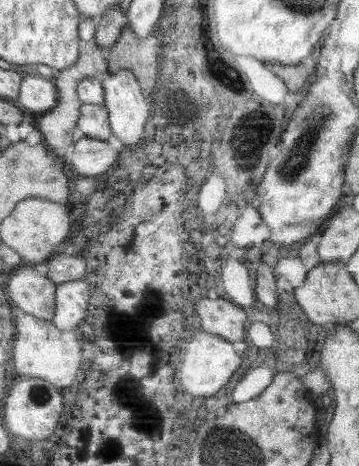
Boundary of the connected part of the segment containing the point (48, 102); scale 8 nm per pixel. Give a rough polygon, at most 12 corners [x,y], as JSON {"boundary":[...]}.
{"boundary":[[24,74],[17,99],[23,111],[57,106],[53,79]]}

